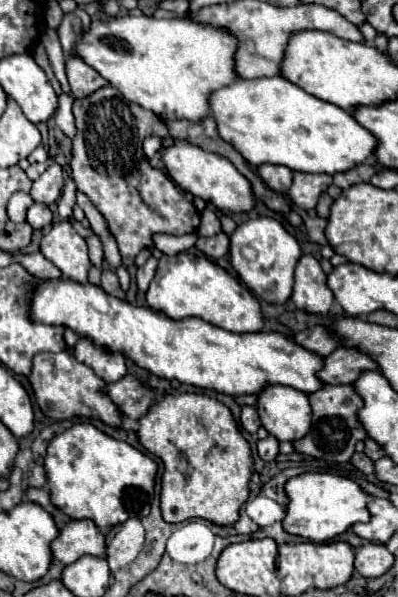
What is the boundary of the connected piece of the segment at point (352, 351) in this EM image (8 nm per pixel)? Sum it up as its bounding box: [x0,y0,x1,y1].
[318,347,380,385]

